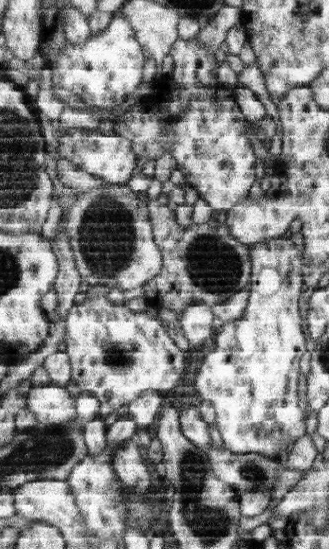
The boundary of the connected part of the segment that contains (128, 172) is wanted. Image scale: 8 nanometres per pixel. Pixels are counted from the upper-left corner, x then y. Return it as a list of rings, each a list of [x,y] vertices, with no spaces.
[[[76,128],[72,134],[62,136],[60,154],[73,160],[80,168],[108,180],[110,183],[124,185],[138,172],[138,154],[135,142],[122,134],[105,134],[100,130]]]

